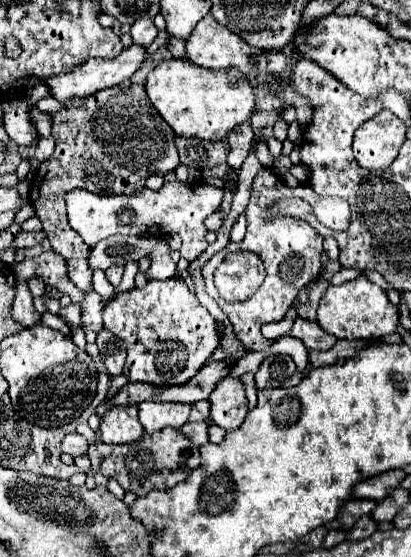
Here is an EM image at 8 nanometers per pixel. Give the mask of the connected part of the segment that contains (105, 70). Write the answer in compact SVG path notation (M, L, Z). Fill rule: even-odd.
M131 45L129 49L123 49L115 59L89 59L81 69L73 69L73 73L63 73L63 77L49 77L45 85L49 87L49 95L57 101L67 101L73 97L89 97L101 89L121 85L125 79L129 79L147 59L147 51L141 45Z

